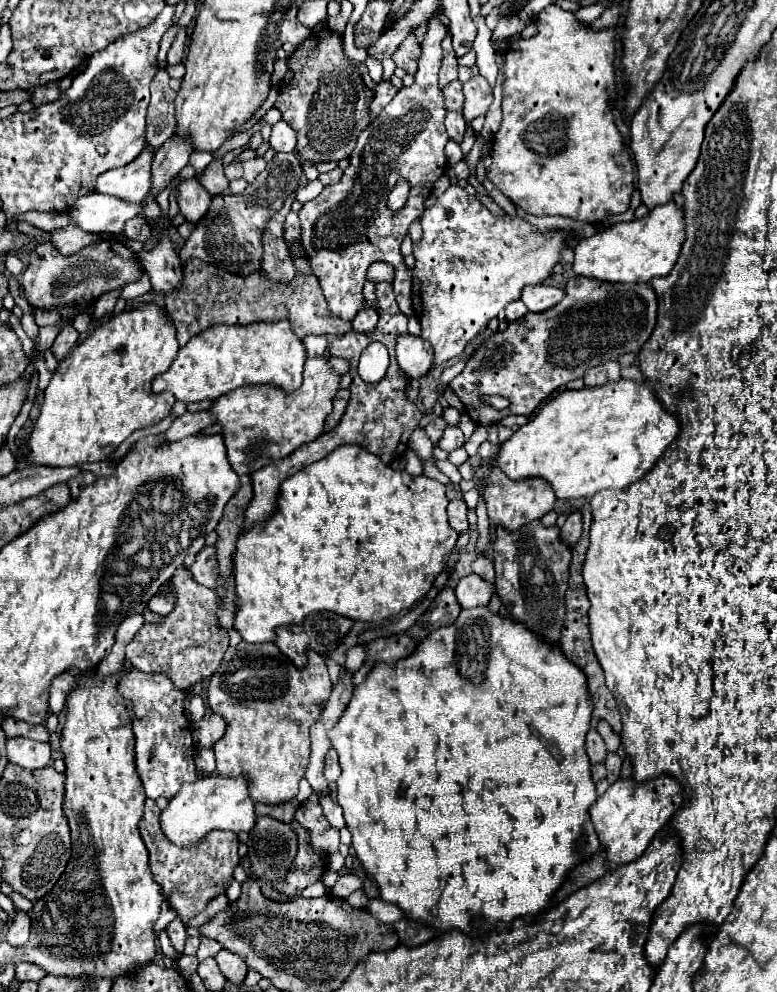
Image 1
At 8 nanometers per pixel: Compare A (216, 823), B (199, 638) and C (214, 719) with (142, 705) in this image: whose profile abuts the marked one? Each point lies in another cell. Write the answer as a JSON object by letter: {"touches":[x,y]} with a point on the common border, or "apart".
{"A":{"touches":[182,786]},"B":{"touches":[159,672]},"C":{"touches":[192,736]}}

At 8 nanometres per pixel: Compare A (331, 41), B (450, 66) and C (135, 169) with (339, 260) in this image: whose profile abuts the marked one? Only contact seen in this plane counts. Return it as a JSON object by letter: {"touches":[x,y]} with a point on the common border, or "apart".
{"A":{"touches":[357,138]},"B":{"touches":[441,60]},"C":"apart"}

